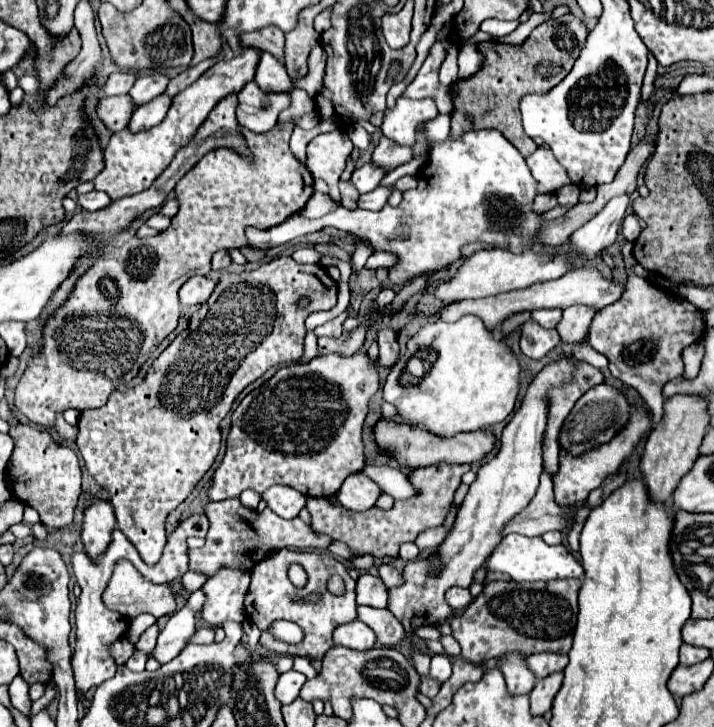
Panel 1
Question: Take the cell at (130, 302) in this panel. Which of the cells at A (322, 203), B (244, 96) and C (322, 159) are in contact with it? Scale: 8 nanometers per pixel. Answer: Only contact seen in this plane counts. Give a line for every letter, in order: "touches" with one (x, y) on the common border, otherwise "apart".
A: touches (307, 201)
B: touches (257, 131)
C: touches (309, 170)

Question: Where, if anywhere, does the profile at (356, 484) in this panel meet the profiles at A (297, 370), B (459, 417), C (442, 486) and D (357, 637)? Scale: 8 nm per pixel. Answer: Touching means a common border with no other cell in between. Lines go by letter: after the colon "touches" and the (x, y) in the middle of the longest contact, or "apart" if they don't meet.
A: touches (346, 478)
B: apart
C: touches (353, 509)
D: apart

